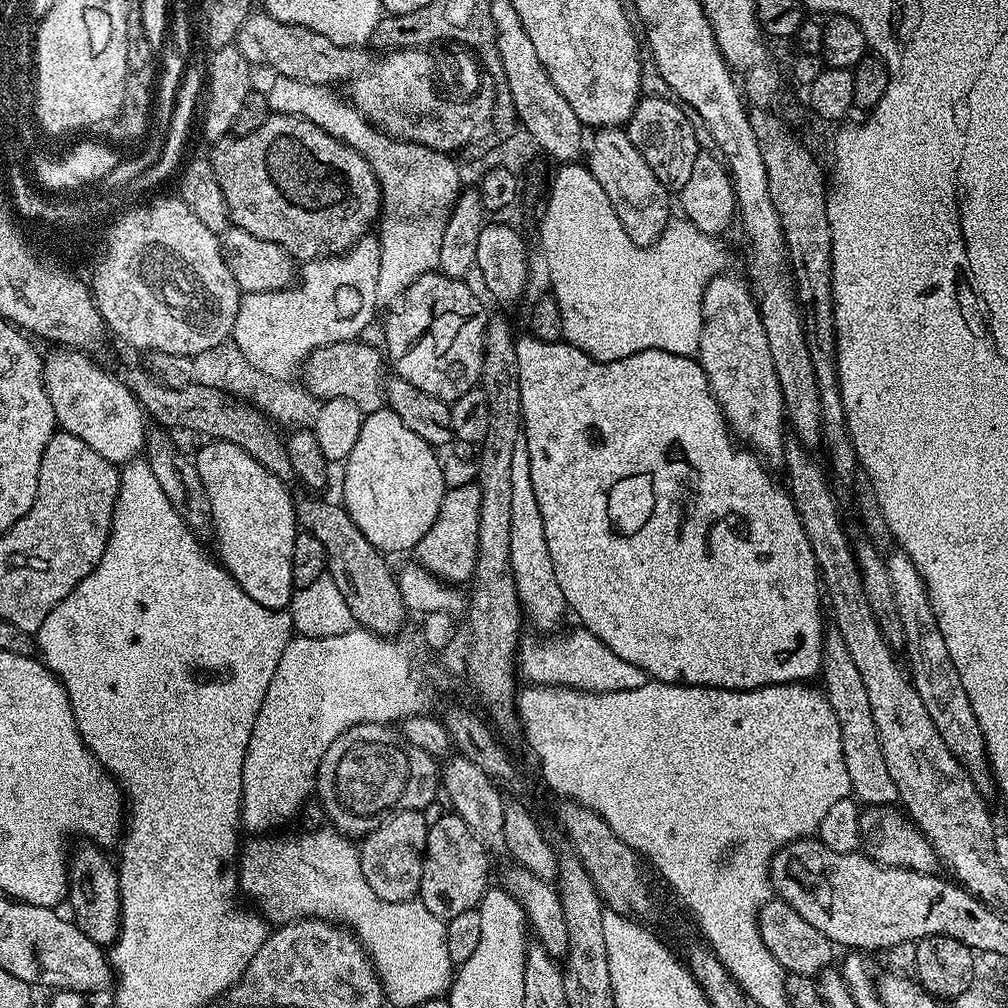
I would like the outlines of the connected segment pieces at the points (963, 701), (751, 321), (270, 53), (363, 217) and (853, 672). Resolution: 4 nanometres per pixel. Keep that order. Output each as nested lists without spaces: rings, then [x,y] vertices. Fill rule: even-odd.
[[[893,550],[889,556],[887,554],[886,567],[893,590],[892,607],[894,615],[900,619],[904,652],[908,655],[906,668],[922,705],[929,711],[931,721],[952,754],[957,755],[961,746],[983,747],[984,735],[978,726],[978,718],[974,718],[970,698],[966,698],[966,690],[958,678],[958,670],[954,670],[954,662],[950,662],[950,650],[946,650],[946,642],[942,642],[942,634],[934,622],[932,607],[918,570],[910,562],[908,555],[899,550]]]
[[[721,274],[713,278],[706,286],[704,297],[702,298],[702,330],[700,331],[700,351],[698,359],[702,370],[708,379],[708,385],[712,391],[712,396],[718,402],[718,406],[722,410],[724,420],[728,423],[732,430],[732,435],[736,437],[741,445],[747,446],[757,456],[763,458],[769,465],[779,465],[784,459],[784,445],[786,441],[786,413],[784,411],[784,399],[782,398],[782,390],[778,386],[778,374],[774,370],[774,358],[770,358],[770,342],[766,342],[766,330],[762,326],[762,318],[760,317],[760,309],[756,307],[756,301],[746,284],[742,284],[738,277],[728,276],[729,274]]]
[[[252,10],[238,26],[234,47],[249,65],[261,64],[264,68],[273,68],[273,73],[286,78],[298,78],[307,84],[334,86],[338,80],[350,82],[355,76],[368,71],[368,48],[347,48],[330,42],[330,38],[322,38],[322,34],[314,34],[306,26],[278,22],[267,10]]]
[[[272,114],[257,129],[240,135],[227,134],[211,145],[212,169],[226,198],[228,215],[237,228],[266,242],[282,246],[300,262],[316,259],[325,252],[343,254],[364,236],[382,212],[380,183],[366,158],[338,138],[326,134],[301,116]]]
[[[829,627],[824,637],[824,649],[822,650],[822,691],[828,697],[830,706],[840,723],[842,730],[842,750],[846,770],[850,774],[852,783],[851,795],[861,805],[886,804],[889,806],[897,803],[898,797],[894,780],[886,768],[886,760],[883,757],[882,746],[879,742],[878,730],[875,728],[874,714],[871,713],[869,695],[866,694],[865,683],[862,675],[850,656],[839,630]]]

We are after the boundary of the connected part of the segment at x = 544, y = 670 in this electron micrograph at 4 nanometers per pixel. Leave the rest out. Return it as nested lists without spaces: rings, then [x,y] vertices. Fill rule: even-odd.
[[[582,626],[573,632],[561,631],[553,640],[539,640],[525,635],[518,649],[518,672],[529,685],[549,688],[578,688],[581,692],[617,692],[638,690],[638,686],[649,683],[650,677],[638,666],[618,658],[610,646],[606,646],[594,634]]]

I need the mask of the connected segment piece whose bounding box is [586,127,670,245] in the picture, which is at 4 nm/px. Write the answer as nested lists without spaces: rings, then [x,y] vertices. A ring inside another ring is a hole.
[[[623,127],[595,129],[586,144],[586,166],[598,178],[598,186],[606,190],[606,198],[610,198],[610,206],[614,206],[614,214],[618,214],[628,237],[636,244],[654,243],[670,221],[670,192],[654,178],[654,170],[646,166],[646,158],[634,150],[627,131]]]

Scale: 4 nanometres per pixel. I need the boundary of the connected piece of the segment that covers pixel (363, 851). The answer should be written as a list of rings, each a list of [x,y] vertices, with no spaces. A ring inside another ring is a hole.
[[[417,809],[401,810],[369,833],[361,843],[359,854],[363,877],[383,901],[410,900],[420,891],[429,825],[428,818],[424,815],[426,814]]]

